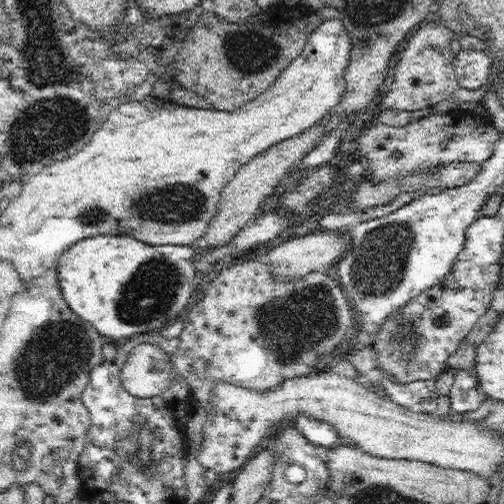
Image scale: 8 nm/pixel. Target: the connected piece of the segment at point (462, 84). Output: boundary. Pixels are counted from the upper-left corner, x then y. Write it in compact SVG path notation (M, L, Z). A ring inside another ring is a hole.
M460 50L453 58L454 74L460 89L483 88L488 80L491 59L486 52Z

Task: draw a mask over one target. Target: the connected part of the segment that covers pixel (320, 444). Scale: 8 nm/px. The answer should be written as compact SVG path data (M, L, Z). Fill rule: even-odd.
M304 413L296 416L294 425L291 428L300 430L311 444L322 451L332 448L332 446L338 446L342 442L338 431L331 424Z

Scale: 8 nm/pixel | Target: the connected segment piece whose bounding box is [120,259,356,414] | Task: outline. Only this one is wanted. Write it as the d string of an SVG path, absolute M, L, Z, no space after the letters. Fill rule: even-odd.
M260 259L256 262L242 262L238 266L232 266L232 268L224 268L219 270L218 276L211 283L206 286L204 292L204 298L196 305L189 306L188 316L183 319L185 322L184 330L180 334L180 344L178 350L174 352L172 356L162 351L156 343L140 344L137 348L128 355L125 366L122 367L122 373L120 374L120 381L124 388L132 394L132 396L138 398L154 398L164 392L168 386L171 385L171 377L174 373L178 373L181 377L191 386L191 392L194 397L201 403L202 408L206 410L207 414L212 412L212 405L210 405L210 396L212 396L212 386L215 383L230 383L239 387L244 387L250 390L257 390L258 392L266 392L266 390L274 390L276 386L282 385L286 379L292 379L303 375L312 375L322 369L320 360L326 356L326 354L332 354L336 348L345 347L342 344L347 344L348 338L352 336L354 328L356 326L355 314L353 306L348 297L344 295L340 288L340 281L334 280L330 274L326 274L326 270L309 272L308 274L298 276L293 281L274 281L266 262L262 262Z

